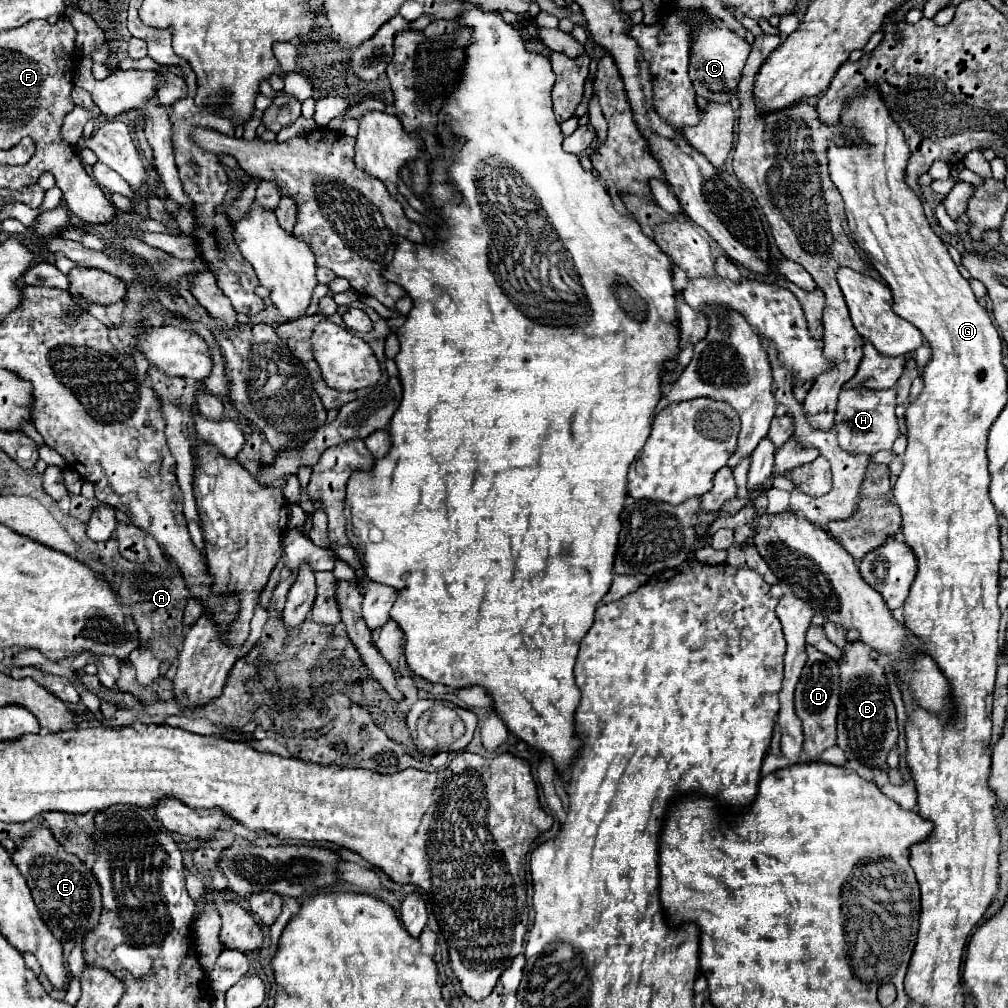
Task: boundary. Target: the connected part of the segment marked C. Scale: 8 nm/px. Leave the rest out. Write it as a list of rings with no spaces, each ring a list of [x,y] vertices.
[[[719,22],[709,24],[709,28],[705,28],[701,36],[697,36],[697,44],[693,46],[693,58],[689,64],[689,76],[697,96],[705,98],[707,102],[729,104],[731,98],[737,94],[737,84],[741,80],[741,72],[747,62],[749,50],[751,46],[749,42],[745,42],[745,38],[739,38]]]

